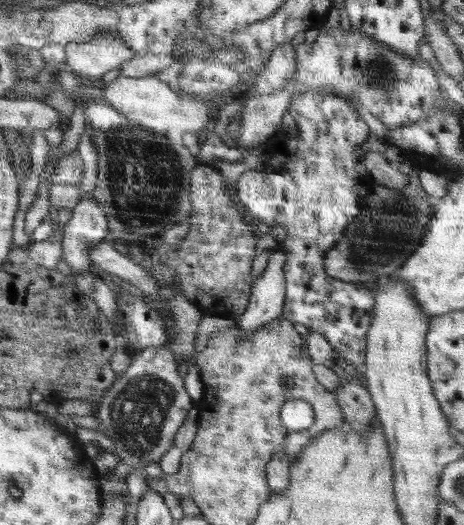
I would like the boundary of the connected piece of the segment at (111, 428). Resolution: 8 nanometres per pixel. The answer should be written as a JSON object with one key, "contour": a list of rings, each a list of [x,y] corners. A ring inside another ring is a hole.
{"contour":[[[168,347],[142,351],[132,357],[126,373],[120,375],[118,383],[106,393],[96,409],[96,419],[102,423],[102,431],[116,447],[116,463],[132,467],[132,473],[162,461],[170,447],[174,447],[176,433],[184,425],[190,409],[196,407],[184,389],[178,365],[178,357],[174,357]]]}

